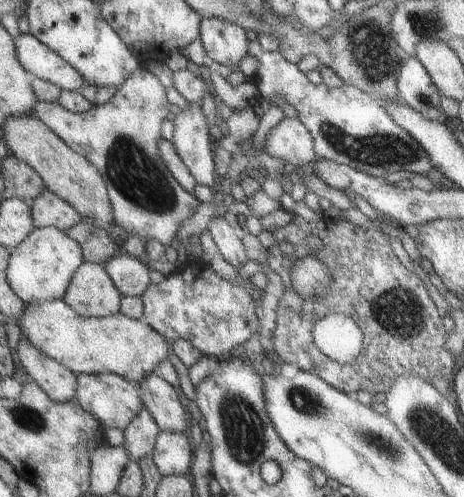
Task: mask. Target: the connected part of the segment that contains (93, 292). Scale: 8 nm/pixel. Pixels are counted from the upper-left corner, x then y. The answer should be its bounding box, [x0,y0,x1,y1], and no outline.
[63,262,121,317]

